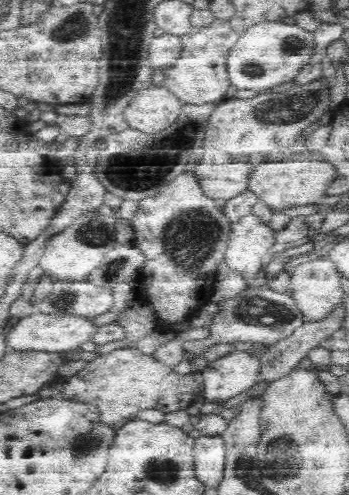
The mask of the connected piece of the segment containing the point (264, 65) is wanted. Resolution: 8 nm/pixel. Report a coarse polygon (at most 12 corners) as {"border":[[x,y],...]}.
{"border":[[284,21],[240,34],[226,56],[231,86],[264,92],[293,81],[313,34]]}

